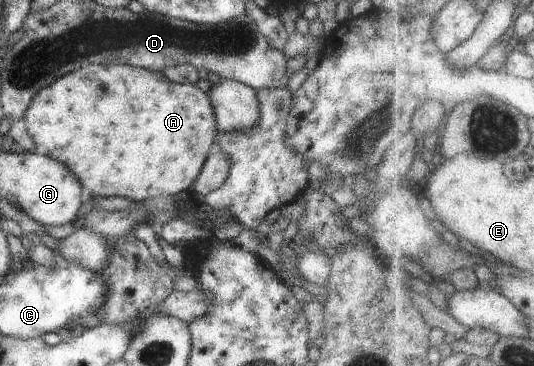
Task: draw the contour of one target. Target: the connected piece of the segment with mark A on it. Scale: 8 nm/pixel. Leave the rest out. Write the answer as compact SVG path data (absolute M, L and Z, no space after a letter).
M88 64L80 70L68 73L54 81L51 85L41 88L32 99L31 105L23 116L27 133L34 139L35 153L50 157L66 165L70 172L79 180L85 194L92 197L120 197L128 199L138 205L147 199L154 199L161 195L176 195L188 190L198 178L206 159L209 158L211 146L215 143L218 128L215 112L203 84L176 84L171 83L161 72L152 72L137 66L117 64L102 66Z

